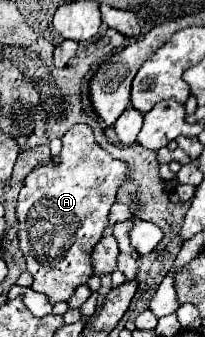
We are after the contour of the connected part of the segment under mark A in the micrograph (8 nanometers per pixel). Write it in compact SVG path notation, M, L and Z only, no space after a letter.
M74 125L62 137L62 151L60 163L54 163L50 157L46 163L34 167L22 183L18 205L16 205L16 219L18 219L18 241L20 249L26 257L28 273L32 273L34 283L32 289L46 295L48 301L54 305L58 301L66 301L74 289L86 283L92 275L90 253L94 245L102 239L102 231L108 227L108 211L116 201L116 191L126 179L126 163L114 159L106 153L96 141L90 125Z

